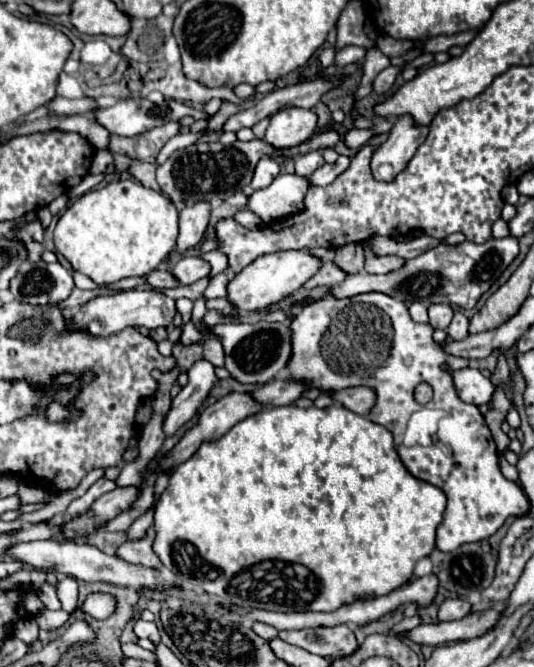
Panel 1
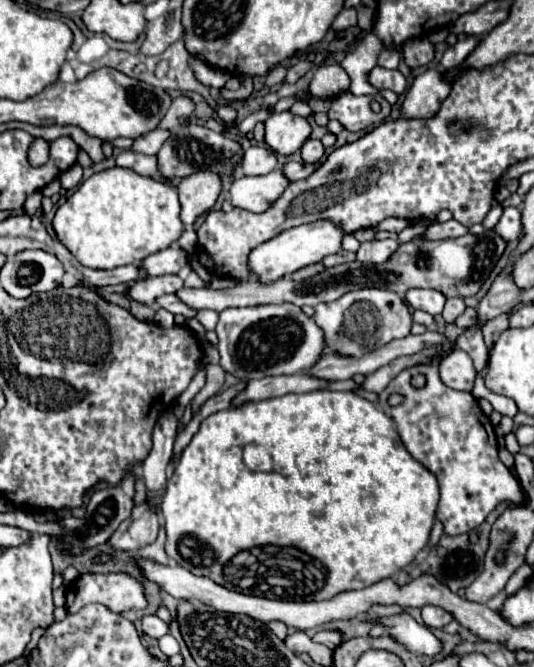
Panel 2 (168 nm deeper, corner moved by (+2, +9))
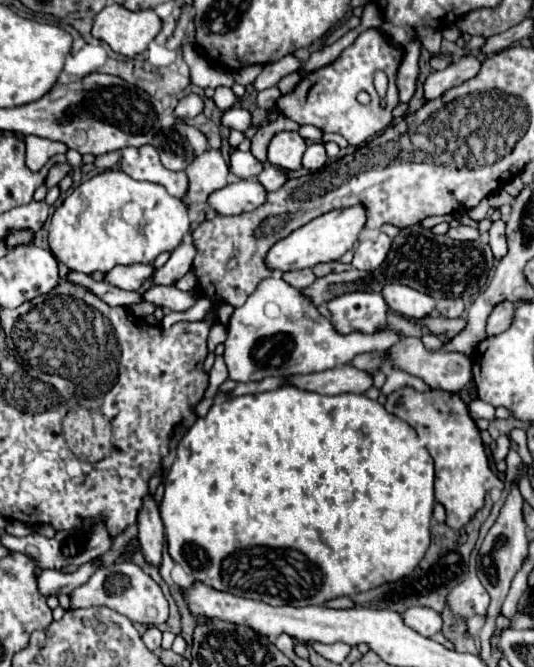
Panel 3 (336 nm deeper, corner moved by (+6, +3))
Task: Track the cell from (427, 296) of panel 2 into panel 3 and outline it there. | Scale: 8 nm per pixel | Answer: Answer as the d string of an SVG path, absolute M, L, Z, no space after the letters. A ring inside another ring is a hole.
M389 284L383 288L383 298L389 304L391 310L405 314L409 318L417 318L423 320L425 316L429 316L435 308L435 300L427 294L421 294L413 288L401 286L401 284Z

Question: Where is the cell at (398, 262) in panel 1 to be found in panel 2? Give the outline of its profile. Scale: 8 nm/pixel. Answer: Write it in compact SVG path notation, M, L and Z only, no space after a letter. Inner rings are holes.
M391 238L363 242L357 250L357 260L365 264L381 264L385 262L385 258L389 258L389 254L393 254L393 250L397 250L397 246L397 240Z

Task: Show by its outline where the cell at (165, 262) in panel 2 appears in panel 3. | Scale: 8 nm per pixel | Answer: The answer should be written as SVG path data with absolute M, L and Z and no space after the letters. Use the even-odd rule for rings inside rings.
M129 264L129 266L115 266L107 272L107 282L123 288L123 290L139 290L149 278L153 278L153 264Z

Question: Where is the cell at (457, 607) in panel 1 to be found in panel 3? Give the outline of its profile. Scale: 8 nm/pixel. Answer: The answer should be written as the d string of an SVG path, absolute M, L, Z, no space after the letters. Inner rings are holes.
M421 606L409 608L409 610L405 610L403 618L409 628L413 628L415 632L419 632L421 636L427 636L427 638L441 632L441 626L443 626L441 614L433 612L433 608L421 608Z

